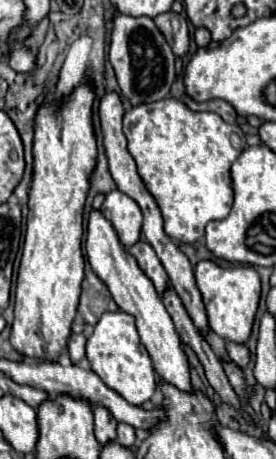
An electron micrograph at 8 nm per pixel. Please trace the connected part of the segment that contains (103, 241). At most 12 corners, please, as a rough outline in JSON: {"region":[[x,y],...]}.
{"region":[[100,210],[86,256],[134,316],[158,378],[192,390],[188,358],[152,280]]}

